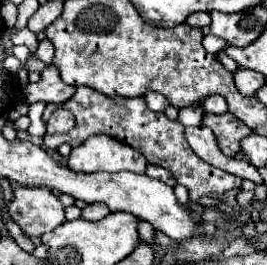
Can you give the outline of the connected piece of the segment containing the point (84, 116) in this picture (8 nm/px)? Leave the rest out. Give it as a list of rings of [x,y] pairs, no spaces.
[[[80,86],[80,88],[76,88],[76,94],[66,104],[62,104],[62,108],[66,108],[74,114],[76,126],[68,134],[44,136],[46,148],[56,150],[64,142],[74,148],[74,146],[80,146],[92,134],[110,134],[110,136],[130,144],[132,148],[136,148],[140,154],[144,154],[148,164],[158,164],[158,166],[170,170],[174,174],[174,178],[178,180],[178,184],[188,188],[190,200],[194,204],[198,204],[202,198],[214,198],[218,202],[224,202],[226,192],[232,188],[238,188],[242,184],[242,178],[222,172],[220,168],[214,168],[214,166],[206,164],[204,160],[200,160],[190,150],[188,142],[184,140],[184,126],[180,122],[168,120],[164,116],[164,112],[152,112],[146,106],[144,98],[112,98],[112,96],[102,96],[102,94],[94,92],[94,88]]]

